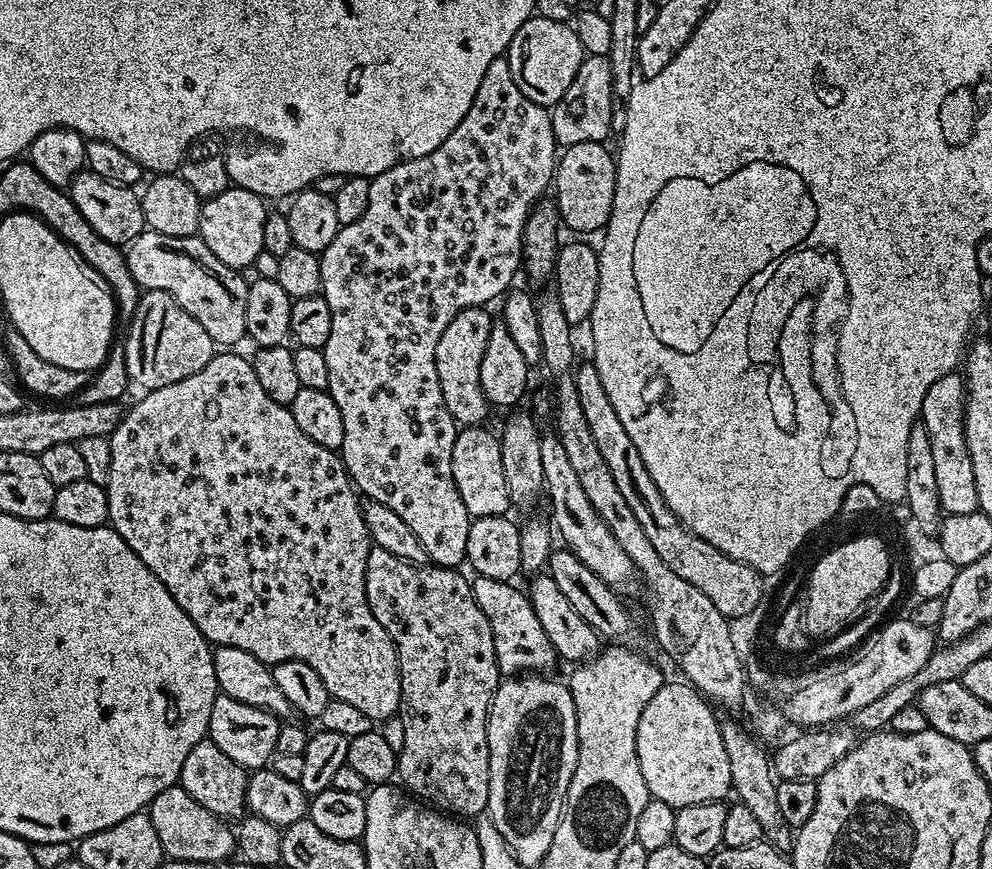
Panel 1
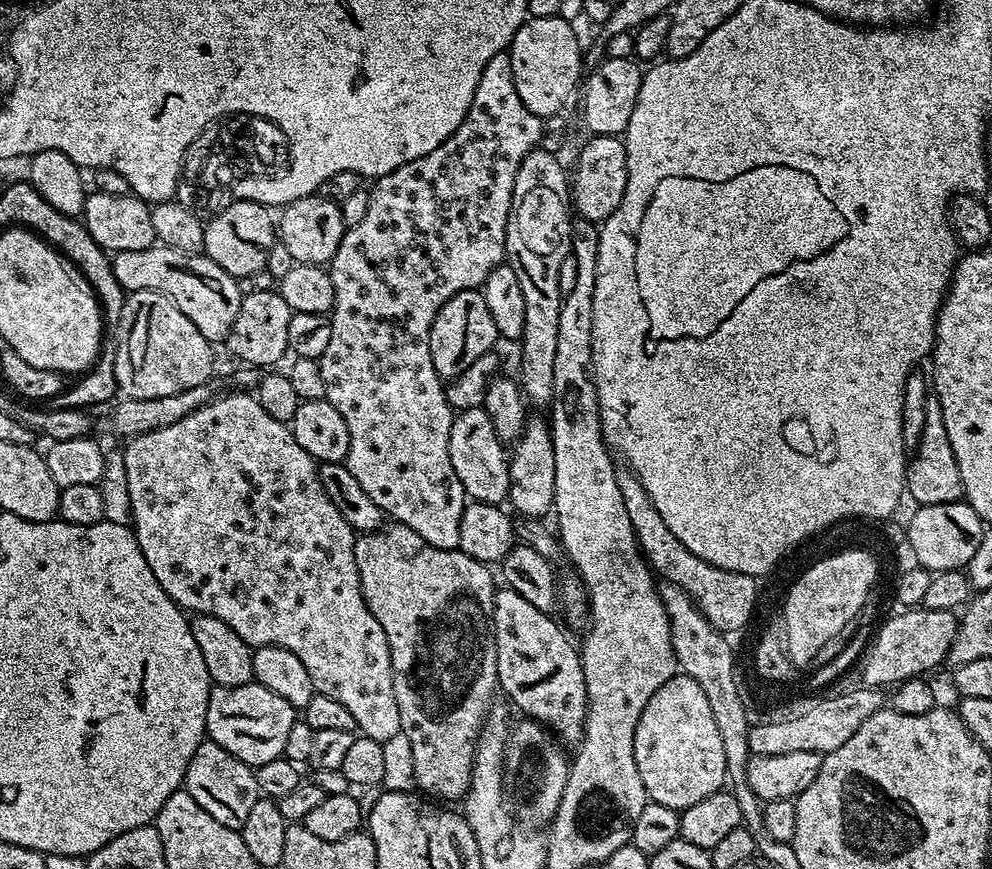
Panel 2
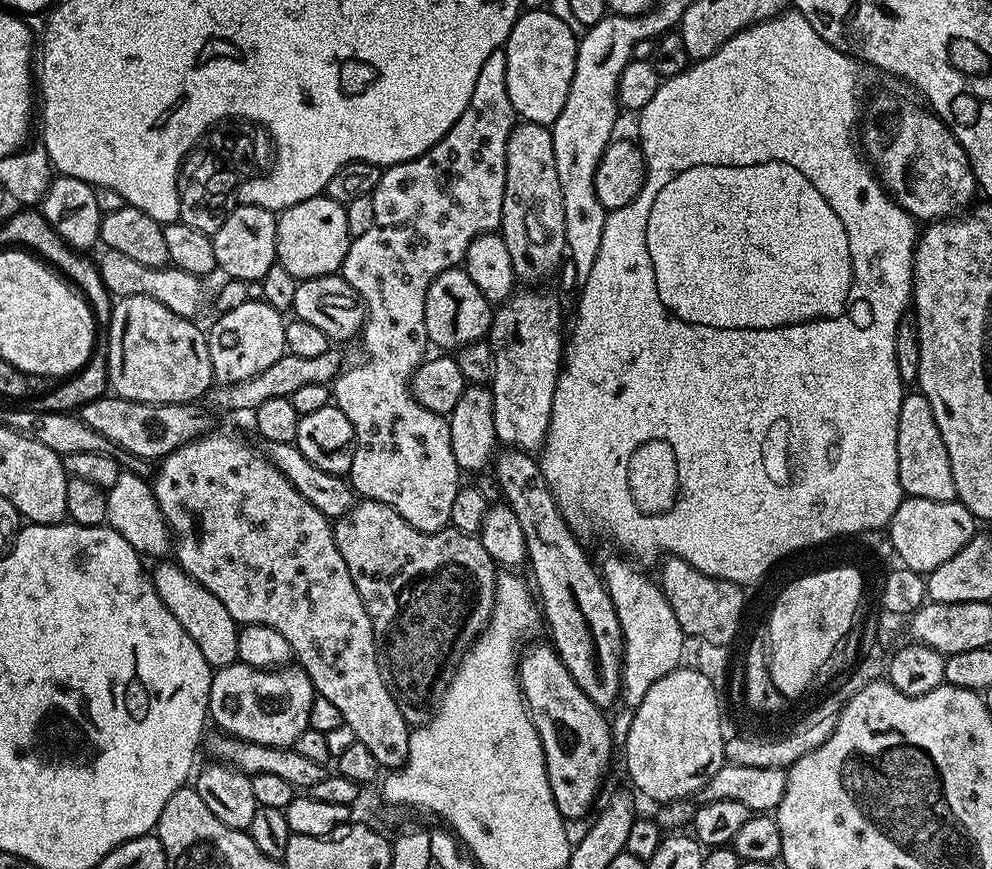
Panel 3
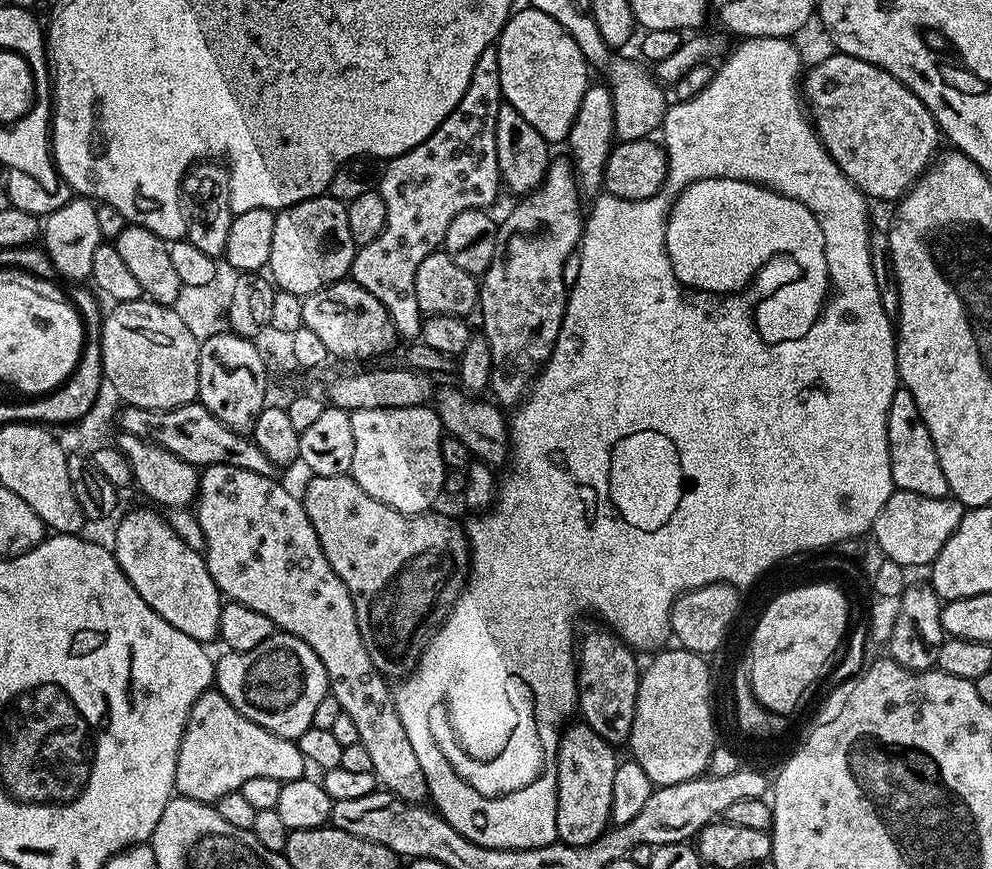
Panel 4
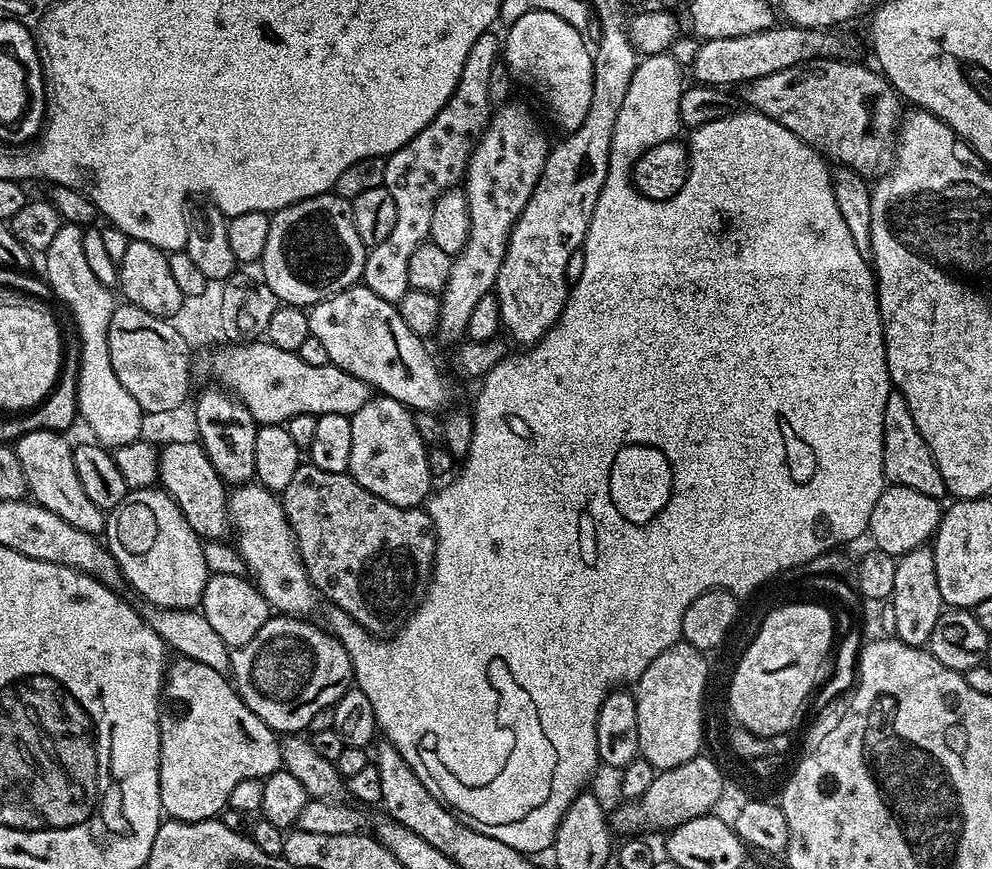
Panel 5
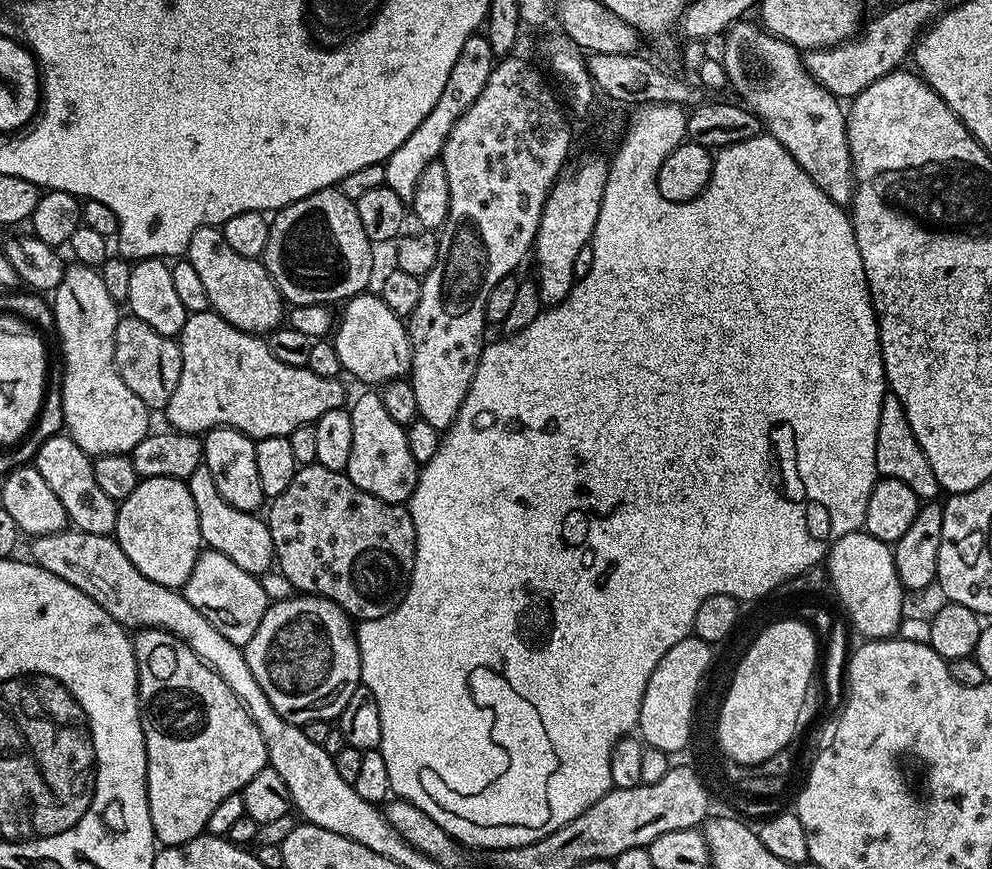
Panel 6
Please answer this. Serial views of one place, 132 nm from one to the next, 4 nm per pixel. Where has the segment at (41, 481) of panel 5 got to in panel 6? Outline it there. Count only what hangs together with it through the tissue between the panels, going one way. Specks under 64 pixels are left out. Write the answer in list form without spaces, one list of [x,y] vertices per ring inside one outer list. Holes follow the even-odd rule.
[[[57,434],[48,439],[38,450],[34,467],[42,474],[46,484],[54,490],[62,506],[65,507],[65,514],[73,529],[85,532],[86,534],[102,534],[112,536],[116,530],[116,509],[117,501],[111,500],[103,490],[98,487],[92,469],[93,457],[82,451],[71,436]]]

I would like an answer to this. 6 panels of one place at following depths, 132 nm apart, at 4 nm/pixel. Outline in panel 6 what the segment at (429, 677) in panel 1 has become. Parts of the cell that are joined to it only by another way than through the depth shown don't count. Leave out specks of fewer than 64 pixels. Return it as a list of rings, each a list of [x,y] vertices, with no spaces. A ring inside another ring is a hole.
[[[314,463],[297,467],[294,478],[290,478],[290,486],[267,505],[267,510],[268,529],[276,551],[275,563],[279,572],[290,578],[297,593],[333,600],[357,621],[380,620],[400,605],[408,592],[416,553],[414,522],[404,504],[382,502],[382,498],[358,490],[344,472],[326,470],[326,466]]]

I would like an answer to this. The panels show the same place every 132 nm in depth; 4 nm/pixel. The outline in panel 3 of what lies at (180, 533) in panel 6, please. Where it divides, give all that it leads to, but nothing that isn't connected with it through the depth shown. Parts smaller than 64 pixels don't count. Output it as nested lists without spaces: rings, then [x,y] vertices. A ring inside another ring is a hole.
[[[168,562],[157,563],[160,565],[154,570],[151,569],[150,575],[152,585],[158,590],[158,598],[162,598],[166,610],[170,610],[170,614],[174,614],[178,622],[182,622],[182,630],[186,630],[186,634],[194,638],[198,650],[202,650],[206,662],[213,670],[237,663],[240,628],[236,620],[230,618],[230,610],[226,610],[226,606],[222,606],[222,602],[218,602],[218,598],[214,598],[210,590],[206,590],[197,580],[187,576],[179,564],[164,563]]]

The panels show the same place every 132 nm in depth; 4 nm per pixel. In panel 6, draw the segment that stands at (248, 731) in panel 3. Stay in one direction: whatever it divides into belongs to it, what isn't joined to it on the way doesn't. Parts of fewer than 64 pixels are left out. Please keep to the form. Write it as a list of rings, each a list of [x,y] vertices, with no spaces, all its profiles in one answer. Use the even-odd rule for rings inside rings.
[[[294,594],[288,600],[269,603],[254,638],[243,645],[244,657],[258,678],[258,686],[266,690],[266,698],[282,718],[291,724],[305,725],[315,720],[335,721],[350,702],[350,694],[361,687],[360,651],[356,641],[356,629],[347,612],[337,606],[333,600],[326,600],[315,594]]]

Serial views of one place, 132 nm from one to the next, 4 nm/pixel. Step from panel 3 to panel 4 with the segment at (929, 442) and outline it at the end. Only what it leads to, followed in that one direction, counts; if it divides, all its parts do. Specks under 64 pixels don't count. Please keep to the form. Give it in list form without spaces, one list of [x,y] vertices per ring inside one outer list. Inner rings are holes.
[[[902,386],[897,387],[894,398],[890,398],[886,434],[888,435],[890,474],[893,485],[899,491],[922,494],[926,498],[947,497],[949,491],[946,474],[942,474],[942,466],[938,466],[938,454],[934,450],[930,430],[926,430],[926,422],[922,422],[922,414],[918,414],[918,402],[914,402],[914,394],[910,394],[910,390]]]

